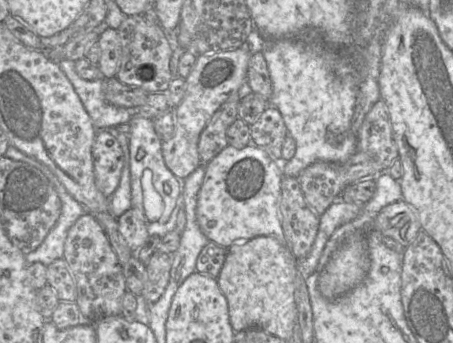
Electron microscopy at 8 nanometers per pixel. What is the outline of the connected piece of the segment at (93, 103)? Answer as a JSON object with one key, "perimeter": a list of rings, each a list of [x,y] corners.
{"perimeter":[[[62,59],[58,65],[72,84],[97,130],[129,123],[132,116],[127,108],[114,106],[106,101],[104,96],[106,79],[81,78],[76,72],[75,61],[72,60]]]}

